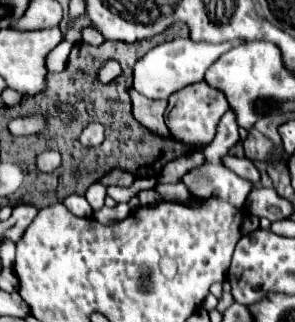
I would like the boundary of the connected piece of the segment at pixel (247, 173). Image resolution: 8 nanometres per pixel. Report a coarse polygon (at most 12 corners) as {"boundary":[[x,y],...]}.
{"boundary":[[230,154],[224,166],[238,176],[260,184],[260,172],[250,159]]}

